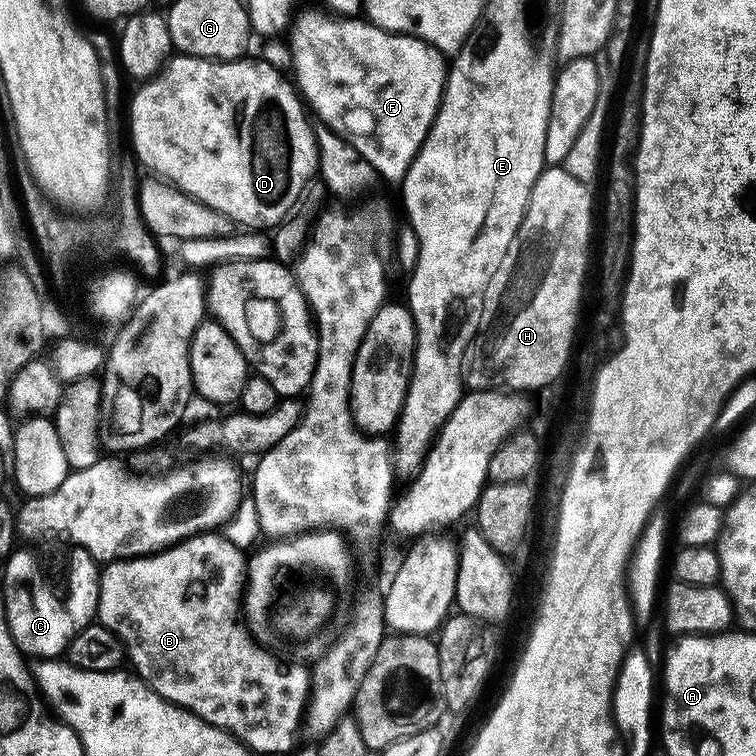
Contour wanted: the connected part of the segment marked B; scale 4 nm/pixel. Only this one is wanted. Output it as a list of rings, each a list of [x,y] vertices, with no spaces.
[[[197,534],[181,540],[179,544],[173,544],[161,551],[154,552],[150,556],[134,556],[130,560],[115,559],[103,565],[100,573],[100,597],[96,607],[95,619],[104,628],[110,629],[124,645],[127,659],[132,660],[136,668],[140,668],[139,675],[143,677],[149,688],[155,690],[163,700],[169,700],[184,708],[188,712],[210,726],[220,729],[231,737],[235,737],[244,747],[256,752],[288,752],[296,744],[296,731],[306,716],[306,705],[310,699],[310,672],[302,665],[296,664],[293,668],[280,668],[280,664],[273,653],[258,647],[246,635],[238,615],[241,613],[242,593],[246,587],[246,556],[241,549],[234,547],[229,540],[220,534]]]

